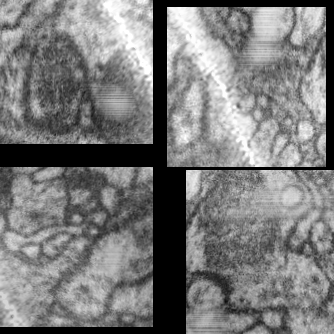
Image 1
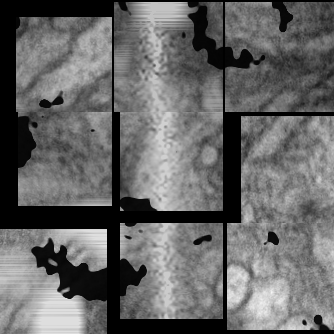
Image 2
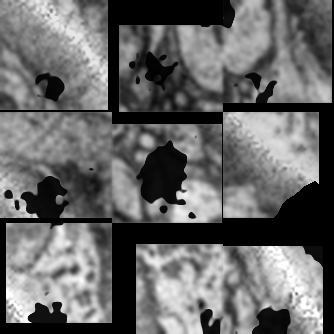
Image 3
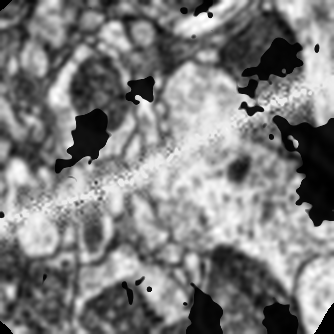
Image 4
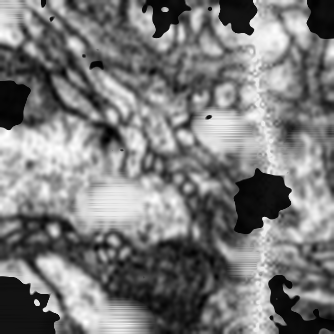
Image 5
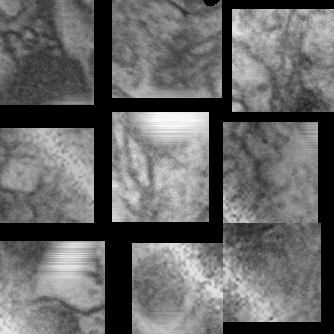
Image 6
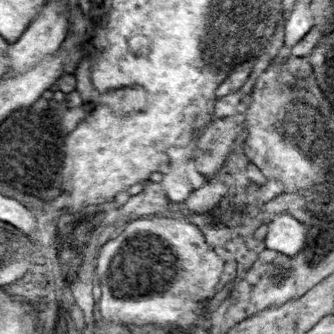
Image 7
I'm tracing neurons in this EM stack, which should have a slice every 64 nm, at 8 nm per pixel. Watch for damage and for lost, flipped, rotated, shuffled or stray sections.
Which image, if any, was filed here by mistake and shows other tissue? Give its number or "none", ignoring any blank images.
3

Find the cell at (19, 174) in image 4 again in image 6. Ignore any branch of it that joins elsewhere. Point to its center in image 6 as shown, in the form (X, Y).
(244, 16)

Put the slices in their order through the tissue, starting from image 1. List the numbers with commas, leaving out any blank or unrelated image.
1, 2, 5, 6, 7, 4

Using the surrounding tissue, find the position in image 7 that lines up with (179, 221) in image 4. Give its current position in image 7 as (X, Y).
(203, 120)

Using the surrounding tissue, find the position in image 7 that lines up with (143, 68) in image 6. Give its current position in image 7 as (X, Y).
(118, 48)

